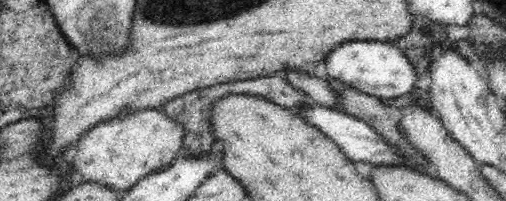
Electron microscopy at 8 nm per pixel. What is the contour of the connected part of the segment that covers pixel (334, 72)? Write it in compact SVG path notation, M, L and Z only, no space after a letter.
M351 41L331 51L324 60L327 76L377 98L399 97L413 91L417 70L394 41Z

